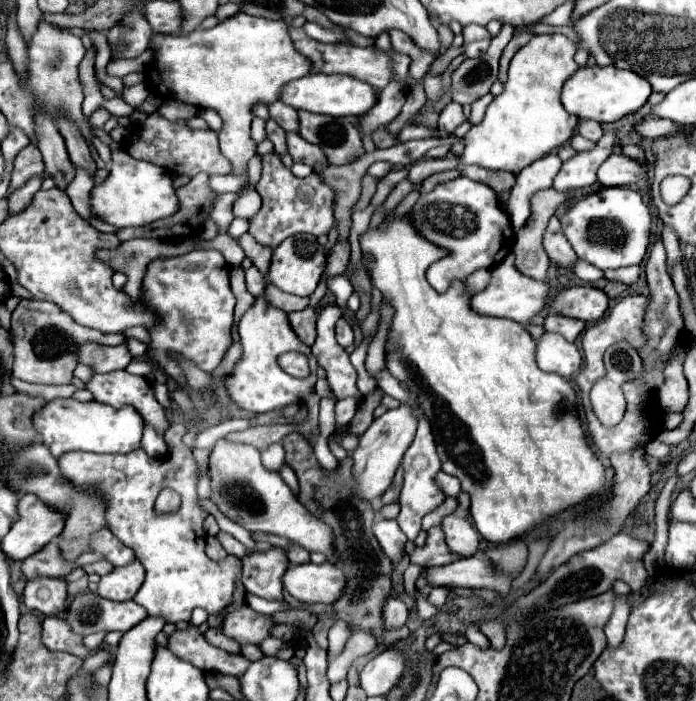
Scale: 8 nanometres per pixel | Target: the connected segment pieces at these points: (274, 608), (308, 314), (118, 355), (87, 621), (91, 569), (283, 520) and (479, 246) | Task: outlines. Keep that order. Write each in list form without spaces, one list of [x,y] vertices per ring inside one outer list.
[[[246,594],[246,604],[260,612],[260,614],[274,614],[274,612],[280,612],[280,610],[290,610],[290,606],[286,602],[272,602],[272,600],[264,600],[264,598],[258,598],[254,594]]]
[[[308,308],[302,312],[294,312],[294,314],[288,314],[288,319],[292,324],[292,330],[298,334],[298,338],[306,346],[312,346],[316,338],[316,310]]]
[[[124,342],[120,346],[116,346],[116,348],[104,348],[102,362],[94,362],[92,368],[94,368],[94,372],[104,374],[104,372],[126,368],[130,362],[132,362],[132,356],[128,352],[128,344]]]
[[[84,592],[74,598],[72,606],[68,608],[66,620],[76,634],[86,636],[100,630],[126,632],[138,622],[142,622],[146,616],[148,612],[134,600],[118,604],[118,602],[100,598],[98,594]]]
[[[102,560],[102,562],[94,562],[94,564],[84,566],[84,570],[86,570],[86,574],[98,574],[98,576],[104,576],[104,574],[110,574],[110,572],[114,570],[114,566],[112,566],[110,562]]]
[[[218,440],[210,454],[212,502],[230,520],[250,532],[268,532],[294,540],[310,552],[322,552],[334,562],[332,530],[316,516],[312,516],[284,484],[278,472],[268,472],[260,462],[260,452],[254,446]]]
[[[466,176],[438,184],[430,192],[422,192],[412,210],[406,214],[416,232],[438,248],[446,250],[446,256],[430,264],[426,278],[436,292],[446,292],[454,280],[460,280],[460,268],[464,266],[464,280],[484,268],[500,264],[512,248],[512,224],[506,210],[498,204],[496,192]]]

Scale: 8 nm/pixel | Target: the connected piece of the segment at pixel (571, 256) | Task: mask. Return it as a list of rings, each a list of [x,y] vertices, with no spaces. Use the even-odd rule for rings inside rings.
[[[552,216],[550,222],[548,222],[546,234],[544,234],[544,250],[554,262],[558,262],[562,266],[570,266],[572,268],[572,264],[576,260],[576,252],[572,250],[570,242],[564,238],[560,222],[558,222],[556,216]]]

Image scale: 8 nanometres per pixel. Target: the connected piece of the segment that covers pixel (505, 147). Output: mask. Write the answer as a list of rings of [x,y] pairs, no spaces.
[[[542,34],[532,36],[532,40],[514,54],[504,92],[492,100],[484,120],[464,136],[466,148],[460,156],[464,166],[476,164],[488,170],[518,174],[524,166],[540,160],[572,138],[578,118],[568,114],[560,104],[560,90],[578,70],[574,52],[576,46],[566,36]]]

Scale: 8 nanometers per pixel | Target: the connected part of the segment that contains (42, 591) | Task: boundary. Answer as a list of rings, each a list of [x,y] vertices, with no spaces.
[[[34,578],[26,582],[24,604],[44,616],[58,616],[66,610],[66,582],[60,578]]]

